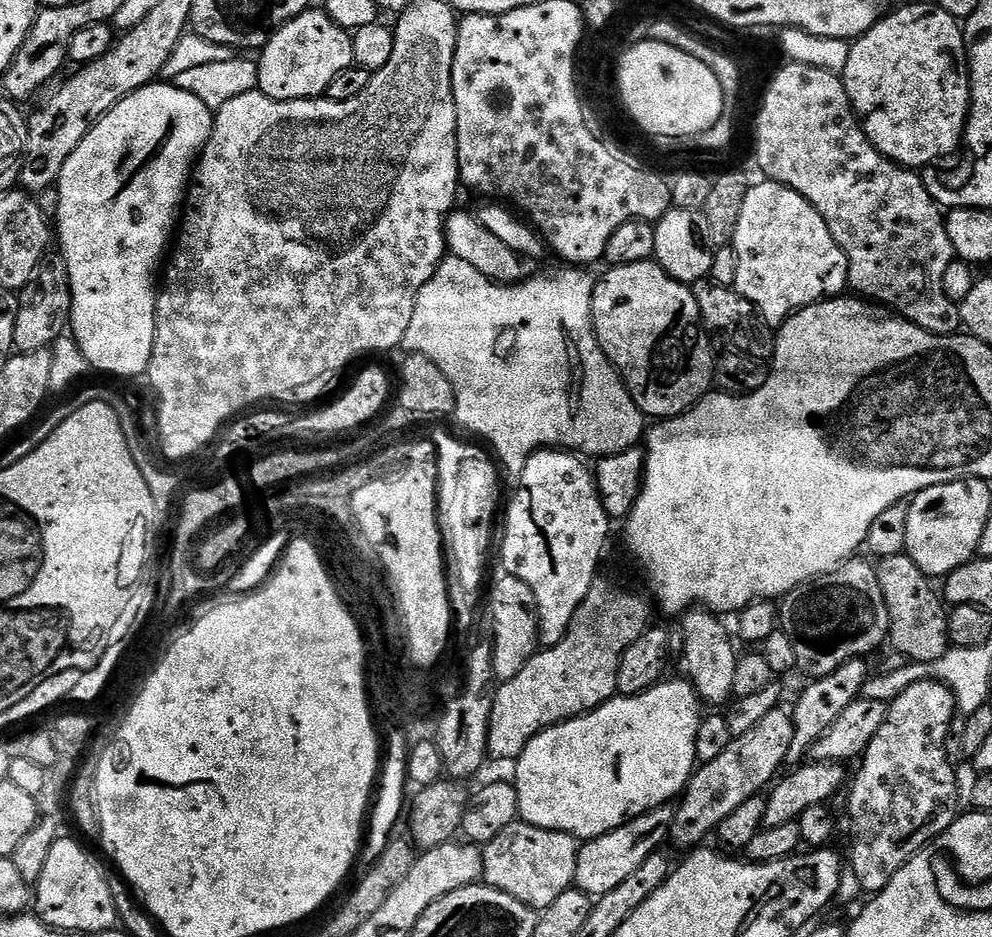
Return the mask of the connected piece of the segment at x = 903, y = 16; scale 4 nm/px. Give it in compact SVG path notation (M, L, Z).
M934 2L928 4L908 4L897 12L889 11L887 15L875 24L866 34L857 36L848 50L848 61L842 73L842 79L846 86L846 94L852 103L852 111L864 128L866 138L870 138L873 146L895 164L913 170L923 170L935 165L943 156L948 156L952 151L961 147L964 138L964 125L968 123L968 111L972 105L972 77L968 75L968 45L964 43L964 30L961 21L954 19L946 10L942 10Z

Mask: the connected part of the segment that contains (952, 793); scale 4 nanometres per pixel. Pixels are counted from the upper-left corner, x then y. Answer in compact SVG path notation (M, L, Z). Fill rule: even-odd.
M933 679L914 682L914 686L906 686L906 690L888 704L886 722L882 722L878 734L874 734L870 746L866 746L864 755L859 757L860 773L853 780L851 777L847 789L848 820L852 823L852 845L848 848L847 863L858 876L865 893L881 892L910 858L955 822L961 811L954 761L946 754L948 733L954 727L955 716L958 716L956 695L945 684Z

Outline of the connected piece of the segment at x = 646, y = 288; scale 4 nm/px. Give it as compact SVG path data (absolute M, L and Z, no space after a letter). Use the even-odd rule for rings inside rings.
M652 260L617 264L607 270L609 272L601 280L597 279L592 289L592 329L596 331L600 348L624 379L628 393L645 417L671 418L682 415L709 395L714 384L714 344L708 341L710 336L700 321L698 302L694 302L691 287L678 282Z

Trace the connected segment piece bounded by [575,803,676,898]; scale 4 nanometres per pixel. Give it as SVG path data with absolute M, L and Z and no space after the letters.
M671 803L661 808L650 810L646 814L628 820L621 828L610 830L604 836L595 836L592 840L580 844L578 866L576 867L575 887L581 888L587 896L599 898L615 890L633 870L638 870L650 854L661 847L663 840L669 839L672 831L672 820L676 816Z

